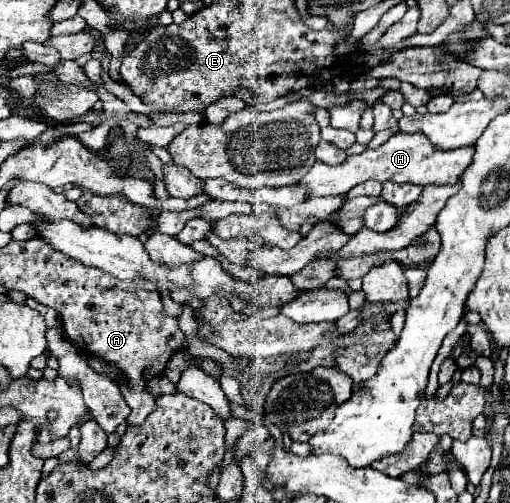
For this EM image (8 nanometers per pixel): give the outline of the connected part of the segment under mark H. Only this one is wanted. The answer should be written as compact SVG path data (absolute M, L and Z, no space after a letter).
M394 134L388 138L388 142L384 142L382 146L374 148L374 150L366 150L362 154L354 154L348 156L342 164L324 164L320 160L314 162L314 166L308 170L308 174L296 182L296 186L306 190L306 200L314 198L314 196L342 196L346 194L350 188L354 188L360 182L366 180L378 180L378 182L386 182L386 180L394 180L394 182L408 182L408 184L416 184L416 186L428 186L428 184L454 184L454 180L458 180L458 176L470 166L474 156L474 148L472 146L464 146L464 148L456 148L456 150L446 150L442 152L440 148L434 148L434 144L426 142L422 134Z

